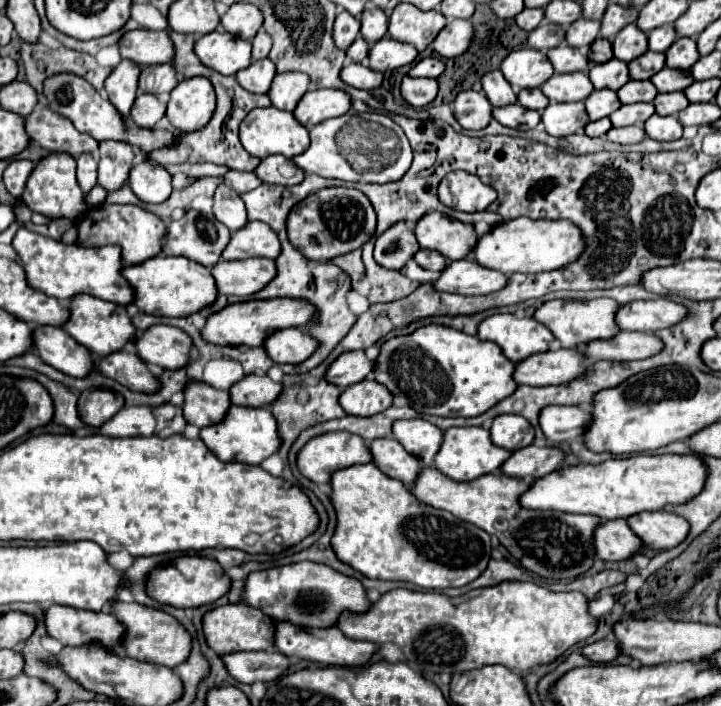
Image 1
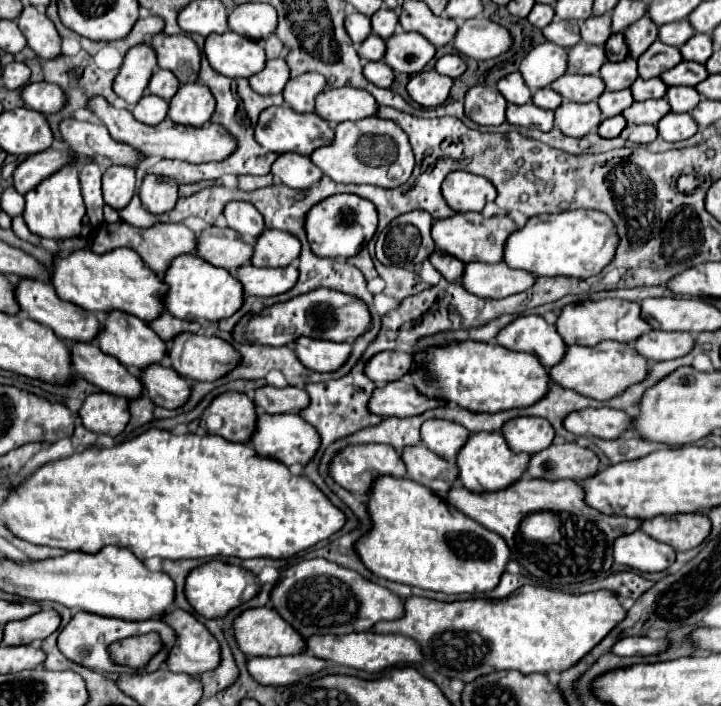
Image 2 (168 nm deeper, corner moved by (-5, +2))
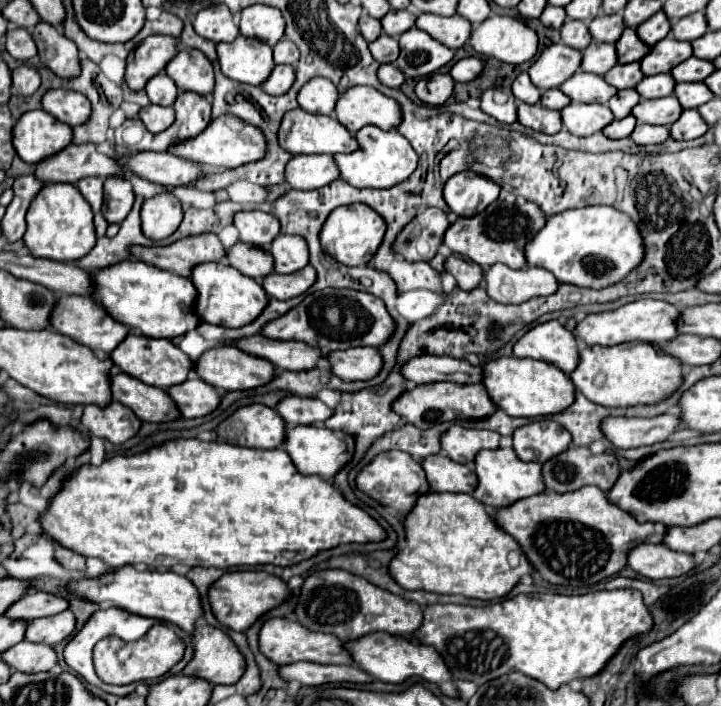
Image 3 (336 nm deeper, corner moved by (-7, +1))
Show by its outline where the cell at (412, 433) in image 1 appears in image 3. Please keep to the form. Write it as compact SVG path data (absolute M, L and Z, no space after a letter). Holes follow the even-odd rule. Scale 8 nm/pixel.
M451 425L439 437L441 451L457 463L469 463L477 455L479 449L495 449L499 447L499 435L493 431L467 429L461 425Z

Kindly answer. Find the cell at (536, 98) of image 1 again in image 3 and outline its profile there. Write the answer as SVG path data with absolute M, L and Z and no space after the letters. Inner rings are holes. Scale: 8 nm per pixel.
M549 89L549 91L545 91L543 95L541 95L541 99L539 99L539 103L543 105L543 107L547 107L547 109L555 109L555 111L561 111L565 105L569 105L569 97L563 93L563 91L559 91L559 89Z

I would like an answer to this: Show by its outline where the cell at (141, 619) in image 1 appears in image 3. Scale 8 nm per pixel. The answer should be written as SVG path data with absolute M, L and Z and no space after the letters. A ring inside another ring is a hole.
M197 623L193 633L193 659L183 669L185 675L201 677L211 683L235 683L245 671L245 659L235 643L217 627Z

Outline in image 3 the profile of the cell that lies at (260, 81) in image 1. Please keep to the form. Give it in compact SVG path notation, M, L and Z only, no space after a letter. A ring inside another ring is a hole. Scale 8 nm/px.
M275 65L267 81L261 83L261 89L269 95L283 95L295 81L295 69L291 65Z

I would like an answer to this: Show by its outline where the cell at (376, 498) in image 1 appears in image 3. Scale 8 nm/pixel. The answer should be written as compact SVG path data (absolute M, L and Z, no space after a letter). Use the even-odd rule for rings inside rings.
M423 493L403 517L403 525L405 545L389 561L389 575L405 589L493 601L505 597L523 575L531 573L525 555L517 567L509 565L507 553L519 551L517 541L497 529L487 509L471 495Z

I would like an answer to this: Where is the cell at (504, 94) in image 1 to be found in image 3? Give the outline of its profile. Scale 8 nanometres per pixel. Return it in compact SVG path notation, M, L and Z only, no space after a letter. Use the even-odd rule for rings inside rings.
M519 73L519 77L513 81L513 95L515 95L519 101L529 103L529 105L537 103L539 97L541 97L539 89L531 83L531 79L529 79L527 73Z

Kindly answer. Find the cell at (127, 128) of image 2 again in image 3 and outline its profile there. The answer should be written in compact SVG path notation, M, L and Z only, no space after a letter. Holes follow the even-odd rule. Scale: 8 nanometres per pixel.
M221 115L217 119L213 119L205 131L201 131L197 137L193 139L183 139L175 145L171 145L167 149L171 155L183 157L187 161L195 161L205 169L233 169L251 161L257 161L265 155L265 137L259 129L255 129L253 125L241 121L239 117L233 115Z

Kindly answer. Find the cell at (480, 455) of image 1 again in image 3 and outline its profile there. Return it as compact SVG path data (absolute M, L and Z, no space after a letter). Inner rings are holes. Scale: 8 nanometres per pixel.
M497 447L497 449L481 449L475 457L475 473L477 473L477 487L473 491L473 497L481 501L483 505L489 505L493 509L511 505L517 499L531 497L535 493L545 491L545 485L541 481L541 465L539 463L525 463L521 461L511 447Z

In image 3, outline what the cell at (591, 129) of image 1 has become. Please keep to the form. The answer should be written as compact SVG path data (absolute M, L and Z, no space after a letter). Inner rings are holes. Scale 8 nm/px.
M627 115L627 117L621 119L621 121L611 121L611 123L603 129L603 135L609 137L609 139L623 139L623 137L631 135L633 129L635 129L635 117L633 117L633 115Z

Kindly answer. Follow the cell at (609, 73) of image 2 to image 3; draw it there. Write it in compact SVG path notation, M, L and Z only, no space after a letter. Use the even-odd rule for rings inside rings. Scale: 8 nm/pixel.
M627 63L627 65L615 65L605 73L605 81L613 85L615 89L631 89L643 79L643 73L639 69L639 63Z

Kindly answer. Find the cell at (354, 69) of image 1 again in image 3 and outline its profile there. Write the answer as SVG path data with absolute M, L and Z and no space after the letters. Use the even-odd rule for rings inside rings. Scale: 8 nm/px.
M393 63L381 65L379 71L377 71L377 77L379 77L379 81L381 81L383 85L387 85L387 87L399 87L399 85L405 81L403 73L401 73Z

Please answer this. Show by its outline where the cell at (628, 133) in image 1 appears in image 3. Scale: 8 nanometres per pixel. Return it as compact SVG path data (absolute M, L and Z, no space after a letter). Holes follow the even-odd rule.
M637 125L631 133L631 139L637 145L659 145L669 139L669 127L655 127L655 125Z

